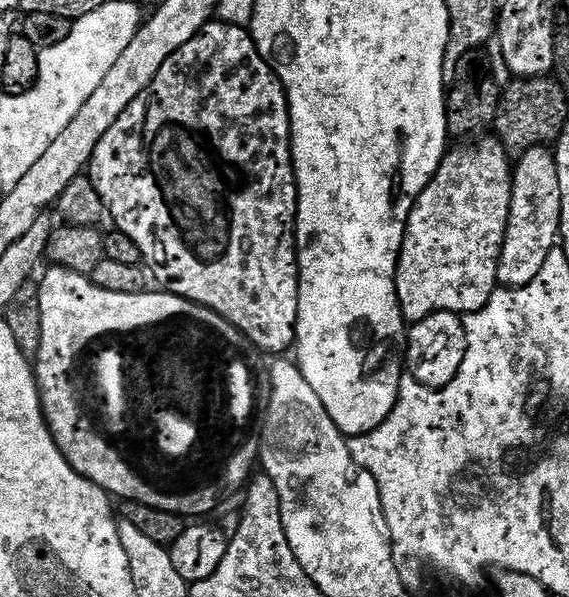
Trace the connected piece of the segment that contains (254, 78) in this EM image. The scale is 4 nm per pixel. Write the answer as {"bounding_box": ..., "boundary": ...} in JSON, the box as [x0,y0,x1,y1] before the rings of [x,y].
{"bounding_box":[87,21,299,355],"boundary":[[[210,21],[205,26],[204,31],[200,32],[191,41],[187,41],[187,45],[183,45],[183,49],[175,49],[175,53],[171,53],[171,57],[167,57],[167,61],[163,61],[163,69],[159,69],[159,73],[155,73],[155,81],[151,81],[151,85],[147,85],[147,89],[143,89],[143,93],[139,93],[139,97],[135,97],[135,101],[131,101],[131,105],[127,105],[127,109],[123,109],[119,121],[115,121],[115,125],[111,125],[111,129],[107,129],[107,133],[103,133],[99,145],[95,145],[95,153],[89,162],[87,174],[92,179],[95,189],[99,189],[99,197],[103,197],[103,205],[105,206],[108,218],[110,220],[113,218],[112,226],[116,230],[127,233],[127,237],[131,237],[131,241],[135,241],[135,245],[139,245],[139,253],[142,260],[147,264],[152,278],[156,282],[158,279],[161,282],[158,284],[164,290],[168,291],[171,295],[190,299],[192,303],[198,303],[201,307],[211,308],[217,315],[222,315],[227,322],[234,323],[241,330],[242,336],[246,340],[249,338],[261,351],[270,351],[271,354],[277,355],[280,351],[287,350],[288,347],[290,350],[296,344],[297,314],[299,313],[299,281],[297,280],[297,178],[293,172],[293,144],[289,138],[289,98],[285,96],[285,86],[279,81],[277,74],[273,72],[272,65],[259,53],[252,34],[246,28],[237,27],[234,23],[224,21]]]}

